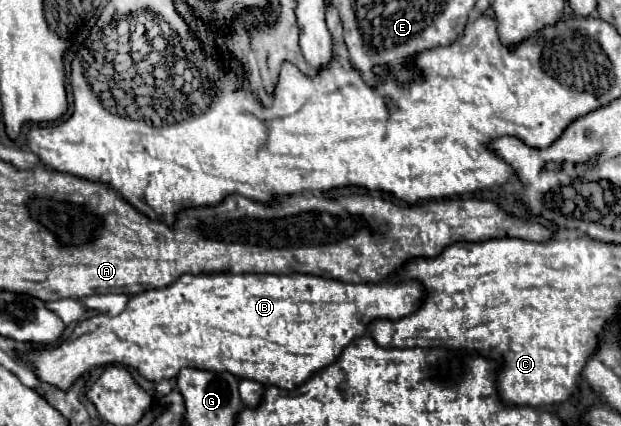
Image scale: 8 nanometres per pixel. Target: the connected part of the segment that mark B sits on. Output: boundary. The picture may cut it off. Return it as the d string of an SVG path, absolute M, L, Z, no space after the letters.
M219 273L215 275L181 275L173 285L169 287L163 287L163 289L151 289L151 291L143 291L139 295L133 295L127 303L127 309L117 315L117 317L111 317L111 315L95 315L91 319L85 319L81 321L71 337L57 345L57 347L45 347L41 351L31 351L27 355L23 355L23 361L27 365L31 365L37 373L37 377L45 383L51 383L59 389L67 389L77 377L81 377L83 373L91 371L95 365L97 367L103 367L103 365L111 365L111 363L117 363L117 365L125 365L125 367L133 367L137 369L143 377L151 379L151 381L161 381L161 379L173 379L179 375L181 369L185 367L193 367L193 369L203 369L203 371L211 371L211 373L221 373L221 371L227 371L239 379L251 379L251 381L257 381L257 383L263 383L265 387L279 387L279 389L293 389L297 385L301 385L303 381L309 379L311 373L317 373L321 371L323 367L327 365L333 365L337 359L339 359L339 353L357 337L365 335L367 333L367 327L371 321L377 321L377 319L391 319L391 321L397 321L401 317L407 317L411 313L415 313L415 309L419 307L419 303L423 303L427 291L423 289L423 285L419 281L389 281L389 283L343 283L343 281L337 281L337 279L323 279L323 277L315 277L315 275L307 275L304 273L291 274L291 275L277 275L277 274L261 274L261 273Z

